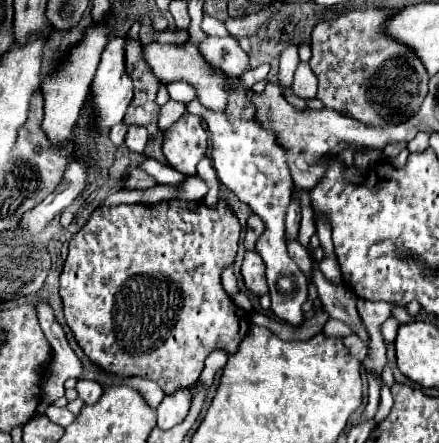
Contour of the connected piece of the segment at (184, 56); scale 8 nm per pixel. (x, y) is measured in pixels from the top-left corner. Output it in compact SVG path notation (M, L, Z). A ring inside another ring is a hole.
M196 27L190 31L190 39L182 45L162 45L162 43L148 43L142 45L142 57L144 61L150 65L150 69L154 71L154 75L162 81L162 83L176 83L176 81L186 81L194 87L198 101L212 111L224 113L226 103L230 93L234 93L234 89L228 83L228 77L224 75L222 69L214 67L208 63L208 59L202 55L200 51L200 43L206 39L208 35L202 31L202 27Z

